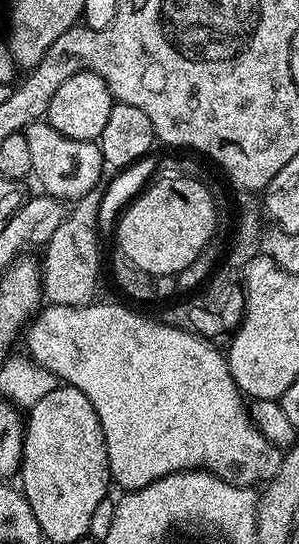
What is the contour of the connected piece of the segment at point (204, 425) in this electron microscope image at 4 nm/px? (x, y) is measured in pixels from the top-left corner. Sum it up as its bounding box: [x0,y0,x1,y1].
[27,304,281,491]

